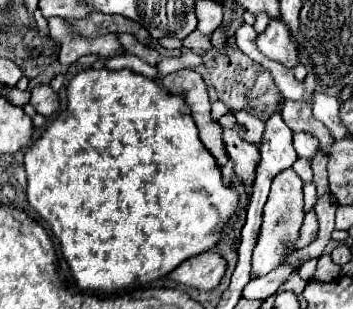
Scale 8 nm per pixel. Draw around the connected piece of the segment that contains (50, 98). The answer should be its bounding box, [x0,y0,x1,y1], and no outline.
[29,85,59,117]

